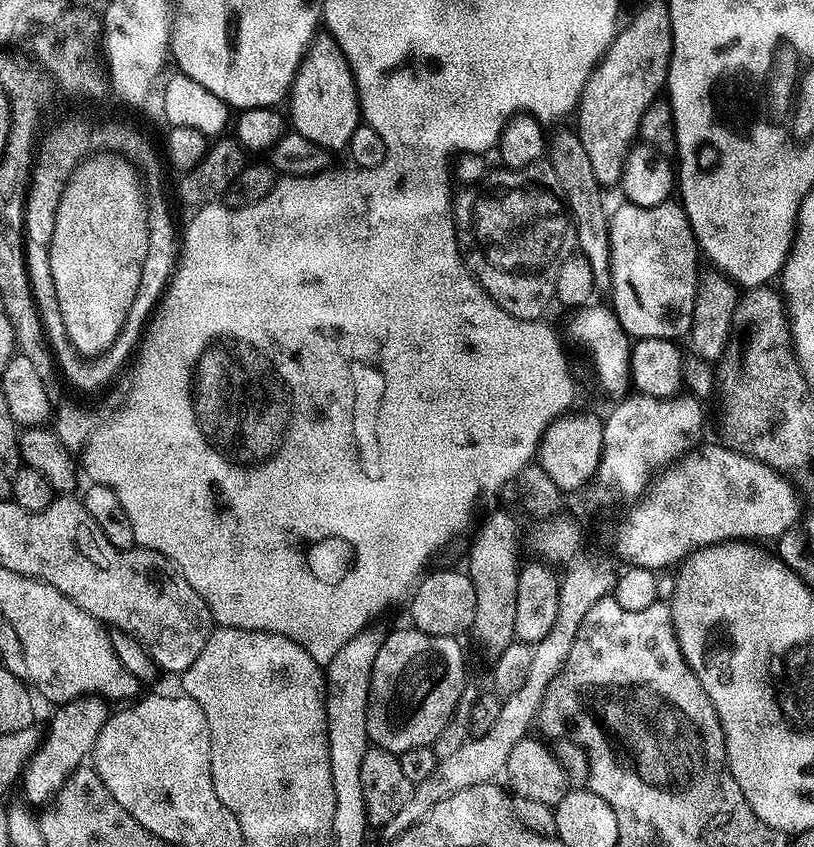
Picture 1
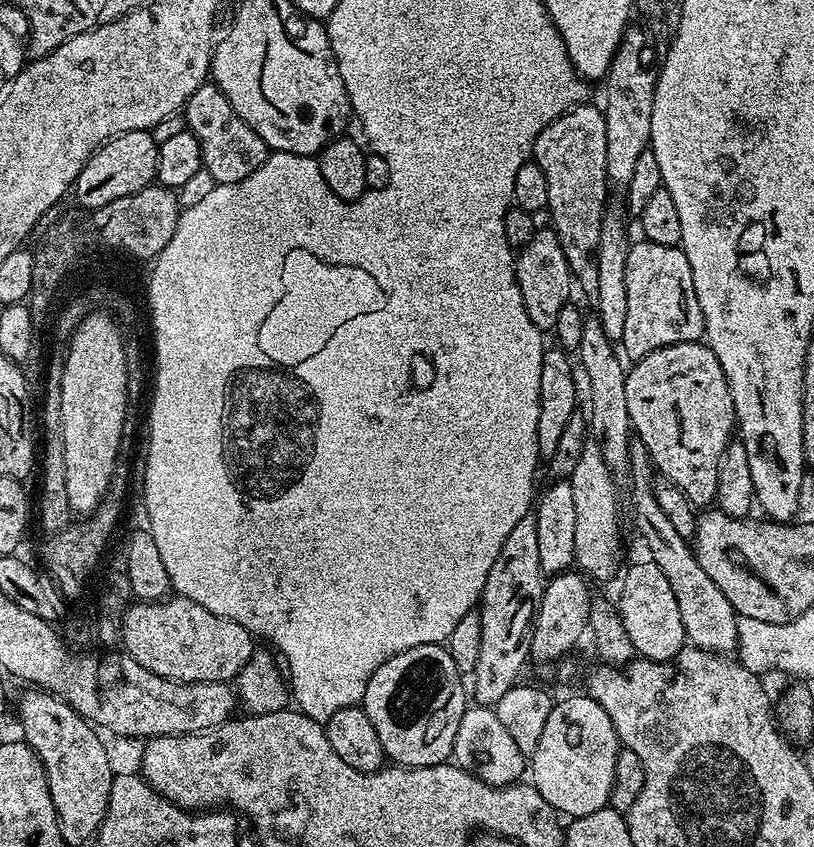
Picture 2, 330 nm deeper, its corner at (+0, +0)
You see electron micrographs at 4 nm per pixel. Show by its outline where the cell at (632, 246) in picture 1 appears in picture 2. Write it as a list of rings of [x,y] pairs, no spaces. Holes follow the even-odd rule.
[[[640,238],[629,247],[626,258],[626,330],[622,330],[622,352],[633,361],[671,344],[690,344],[704,336],[704,315],[694,294],[694,278],[684,249],[658,246]]]

